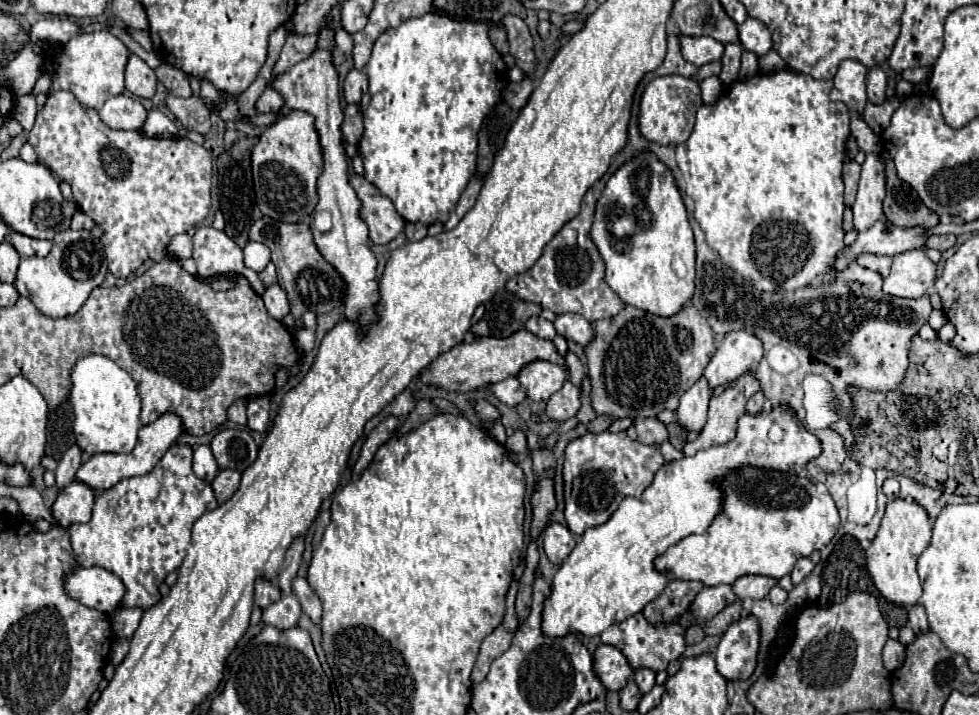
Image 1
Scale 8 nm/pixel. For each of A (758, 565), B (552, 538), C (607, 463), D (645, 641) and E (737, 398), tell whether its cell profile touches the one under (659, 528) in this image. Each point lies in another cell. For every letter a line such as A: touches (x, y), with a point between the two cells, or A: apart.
A: touches (715, 515)
B: touches (571, 551)
C: touches (623, 500)
D: touches (620, 622)
E: touches (719, 444)

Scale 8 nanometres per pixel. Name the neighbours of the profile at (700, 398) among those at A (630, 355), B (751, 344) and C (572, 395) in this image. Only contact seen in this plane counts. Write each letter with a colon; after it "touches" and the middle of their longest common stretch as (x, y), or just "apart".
A: touches (686, 390)
B: touches (707, 383)
C: apart

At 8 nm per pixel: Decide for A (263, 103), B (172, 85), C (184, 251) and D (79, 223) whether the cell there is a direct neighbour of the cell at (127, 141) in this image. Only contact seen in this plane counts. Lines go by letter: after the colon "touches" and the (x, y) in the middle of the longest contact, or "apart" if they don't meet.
A: apart
B: apart
C: touches (170, 240)
D: touches (88, 216)

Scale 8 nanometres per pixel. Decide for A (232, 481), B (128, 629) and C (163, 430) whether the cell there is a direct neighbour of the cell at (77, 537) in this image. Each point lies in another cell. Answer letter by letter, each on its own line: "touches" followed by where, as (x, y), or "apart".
A: touches (214, 493)
B: touches (133, 607)
C: touches (137, 475)

